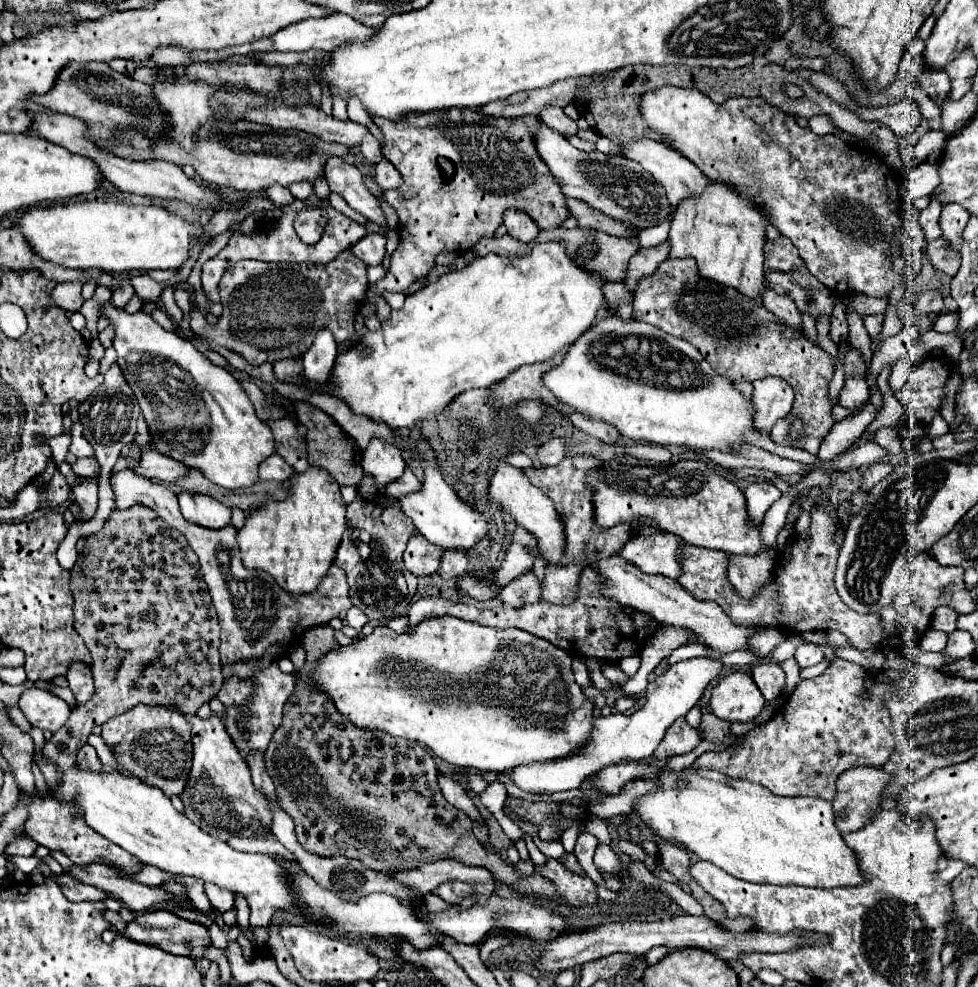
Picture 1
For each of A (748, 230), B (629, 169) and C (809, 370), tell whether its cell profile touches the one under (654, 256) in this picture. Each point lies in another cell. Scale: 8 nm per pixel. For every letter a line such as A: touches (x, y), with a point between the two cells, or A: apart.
A: touches (668, 248)
B: apart
C: touches (648, 275)

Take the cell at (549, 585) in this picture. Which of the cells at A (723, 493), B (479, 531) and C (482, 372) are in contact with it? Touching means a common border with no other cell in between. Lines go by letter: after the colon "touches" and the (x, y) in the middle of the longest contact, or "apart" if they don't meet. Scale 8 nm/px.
A: touches (592, 504)
B: apart
C: apart

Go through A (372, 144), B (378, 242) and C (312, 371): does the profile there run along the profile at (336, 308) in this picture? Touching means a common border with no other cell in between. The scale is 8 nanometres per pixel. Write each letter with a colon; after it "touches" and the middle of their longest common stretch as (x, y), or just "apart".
A: apart
B: touches (358, 257)
C: touches (316, 334)

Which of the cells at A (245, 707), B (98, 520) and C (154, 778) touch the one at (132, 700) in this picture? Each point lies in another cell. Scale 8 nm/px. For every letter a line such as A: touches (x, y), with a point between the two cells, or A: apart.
A: touches (220, 689)
B: touches (102, 524)
C: touches (133, 707)

